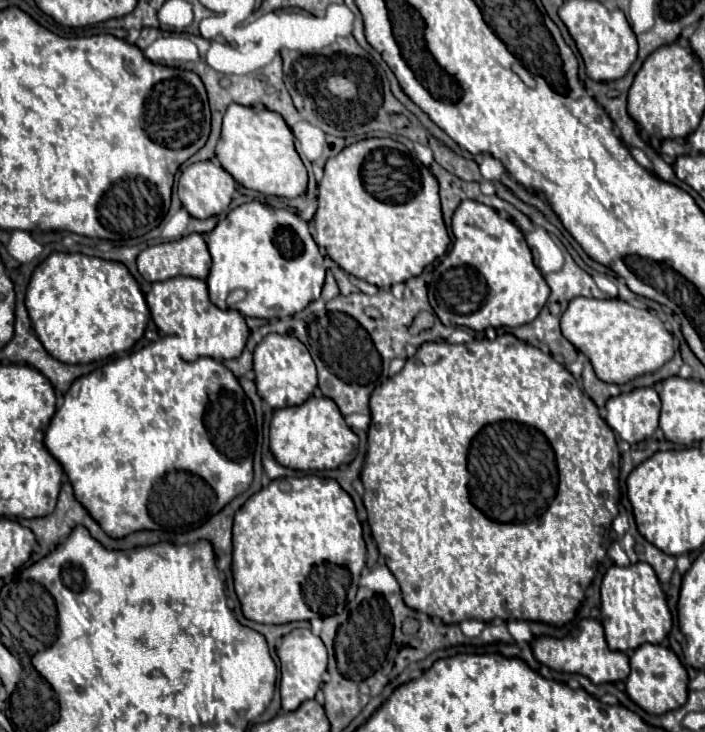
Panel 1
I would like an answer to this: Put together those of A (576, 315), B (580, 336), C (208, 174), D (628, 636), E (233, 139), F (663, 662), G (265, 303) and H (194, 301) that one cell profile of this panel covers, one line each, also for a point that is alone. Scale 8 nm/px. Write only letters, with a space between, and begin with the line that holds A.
A B
C
D
E
F
G
H

